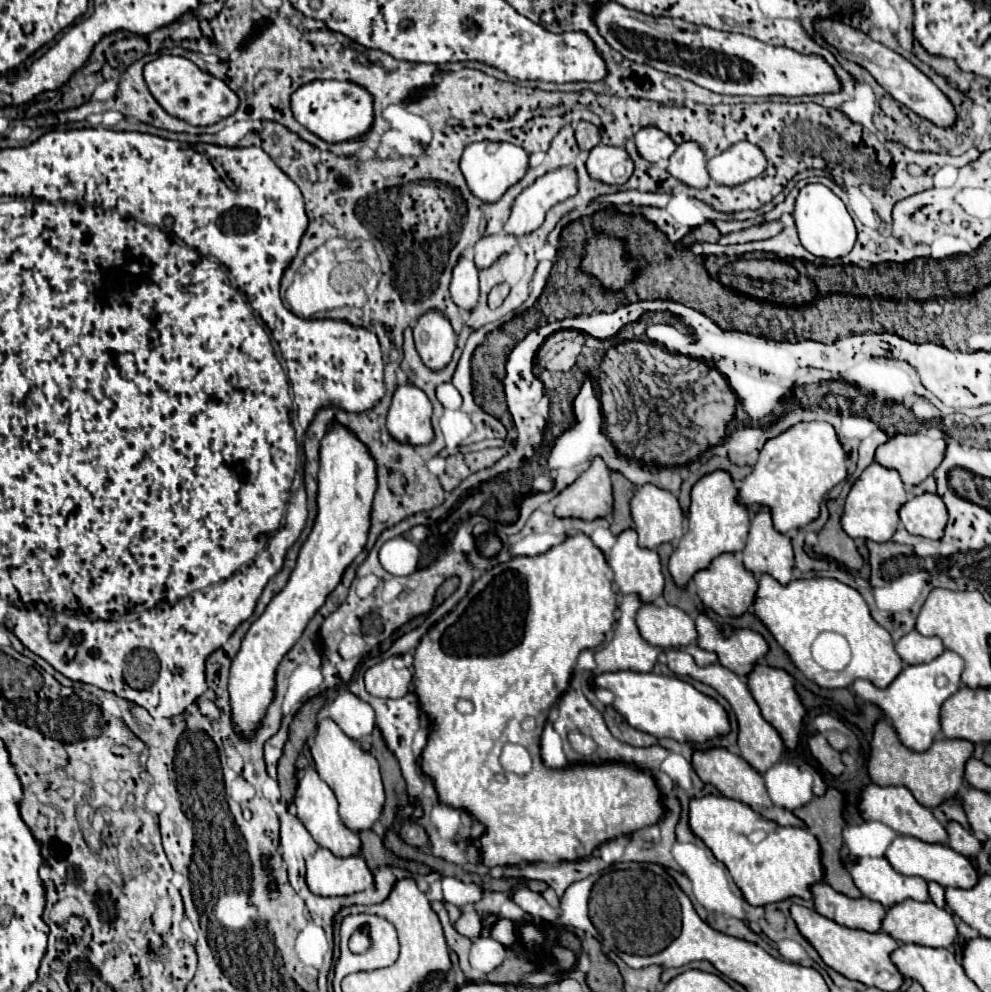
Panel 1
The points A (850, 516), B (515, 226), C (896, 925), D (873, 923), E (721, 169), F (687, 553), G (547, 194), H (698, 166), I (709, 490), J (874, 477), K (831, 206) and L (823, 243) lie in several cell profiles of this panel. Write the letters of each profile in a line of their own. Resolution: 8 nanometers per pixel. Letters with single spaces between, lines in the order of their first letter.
A J
B G
C
D
E
F I
H
K L

